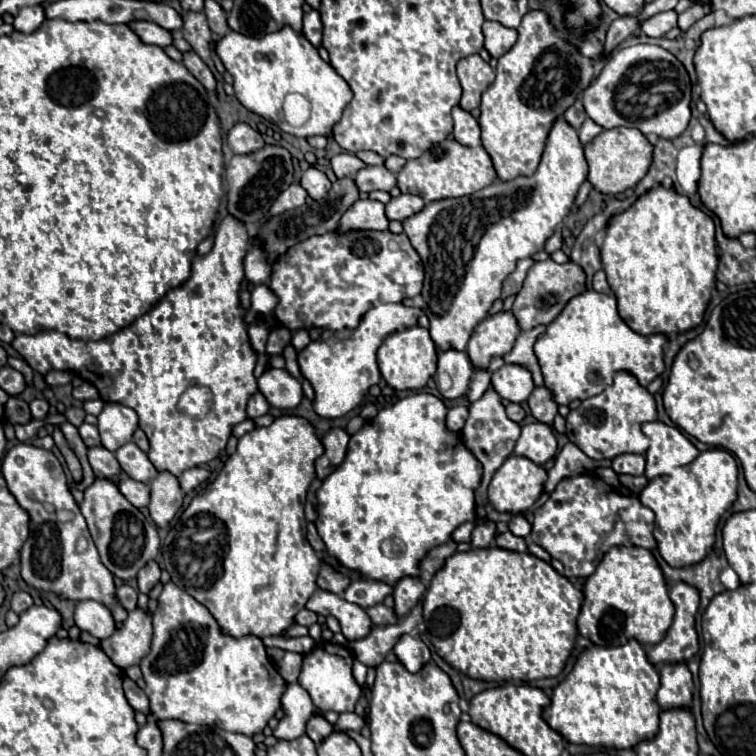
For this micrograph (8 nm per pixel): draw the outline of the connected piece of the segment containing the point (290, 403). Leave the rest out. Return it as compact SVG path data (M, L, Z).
M267 369L259 377L259 391L265 395L269 405L277 409L293 409L303 397L299 379L293 379L285 369Z

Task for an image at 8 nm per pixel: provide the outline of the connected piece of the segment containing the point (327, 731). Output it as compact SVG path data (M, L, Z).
M313 715L313 717L309 719L309 723L307 723L307 737L311 737L315 745L319 745L321 739L329 737L331 733L333 733L333 725L329 725L329 723L325 721L325 717Z

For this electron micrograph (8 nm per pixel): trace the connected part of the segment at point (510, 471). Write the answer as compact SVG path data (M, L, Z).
M509 455L489 483L489 505L507 513L527 511L541 497L545 479L547 471L537 463Z

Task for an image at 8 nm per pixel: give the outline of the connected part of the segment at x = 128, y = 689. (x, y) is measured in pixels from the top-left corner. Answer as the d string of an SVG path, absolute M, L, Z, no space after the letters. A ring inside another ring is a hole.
M125 677L125 681L123 681L123 689L125 689L125 697L127 697L129 705L131 705L135 711L141 711L141 713L149 715L149 697L145 695L145 691L139 689L137 683L131 681L129 677Z

